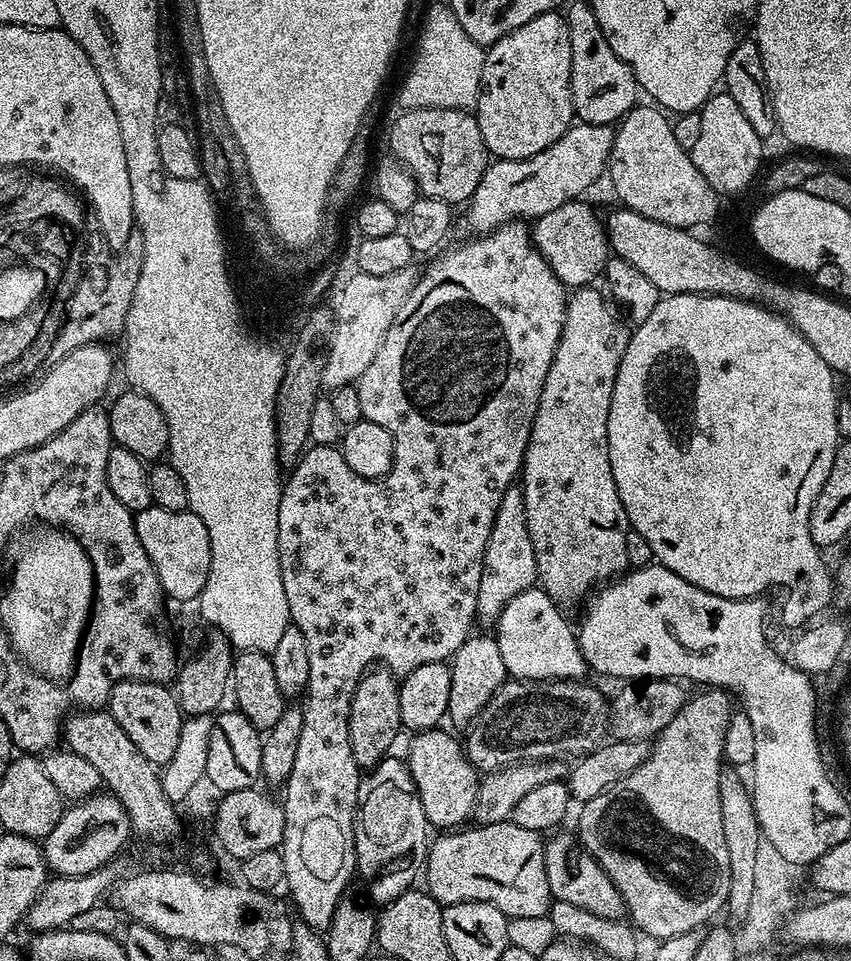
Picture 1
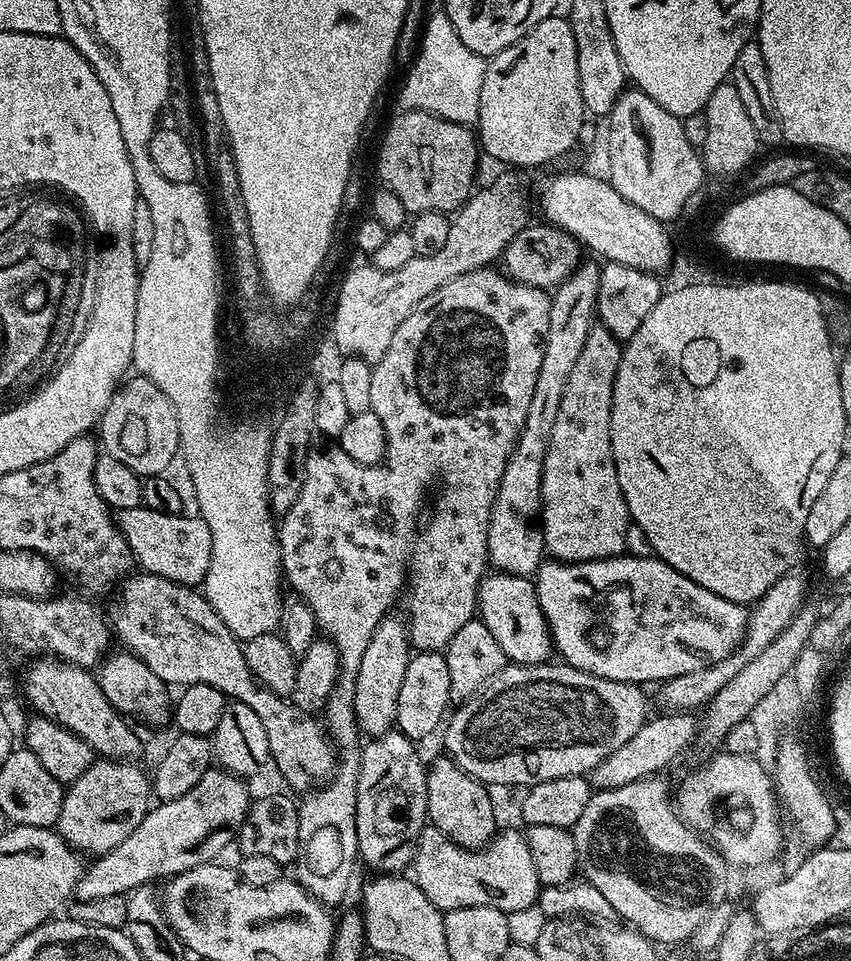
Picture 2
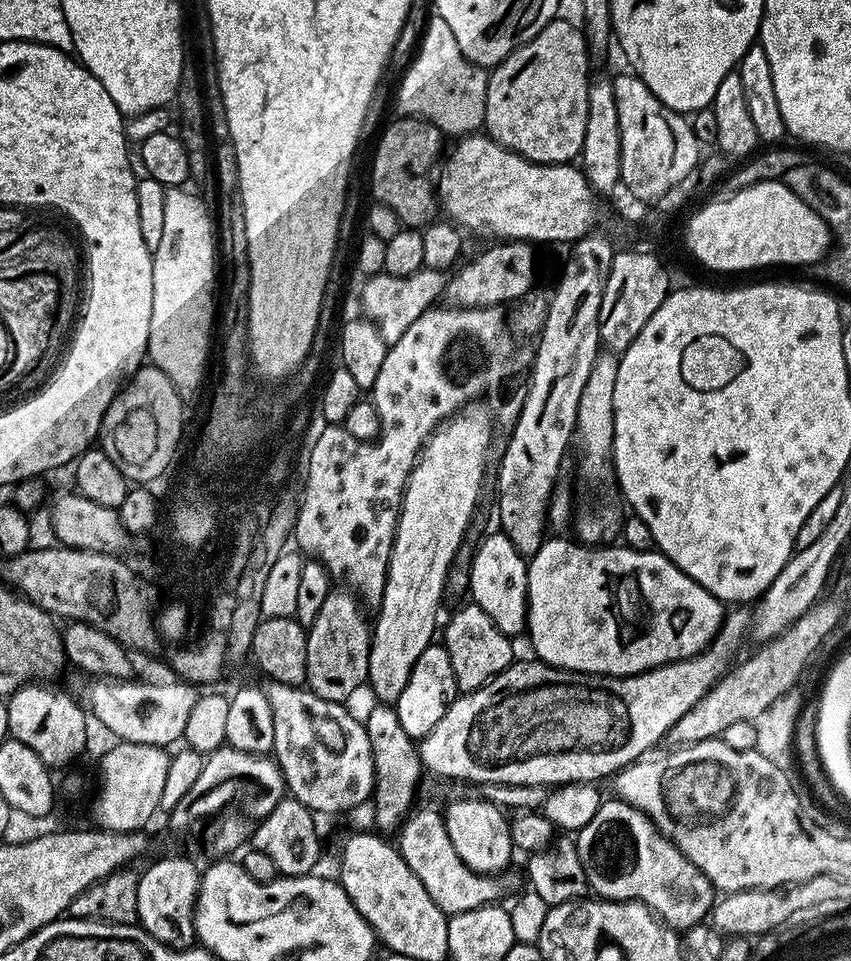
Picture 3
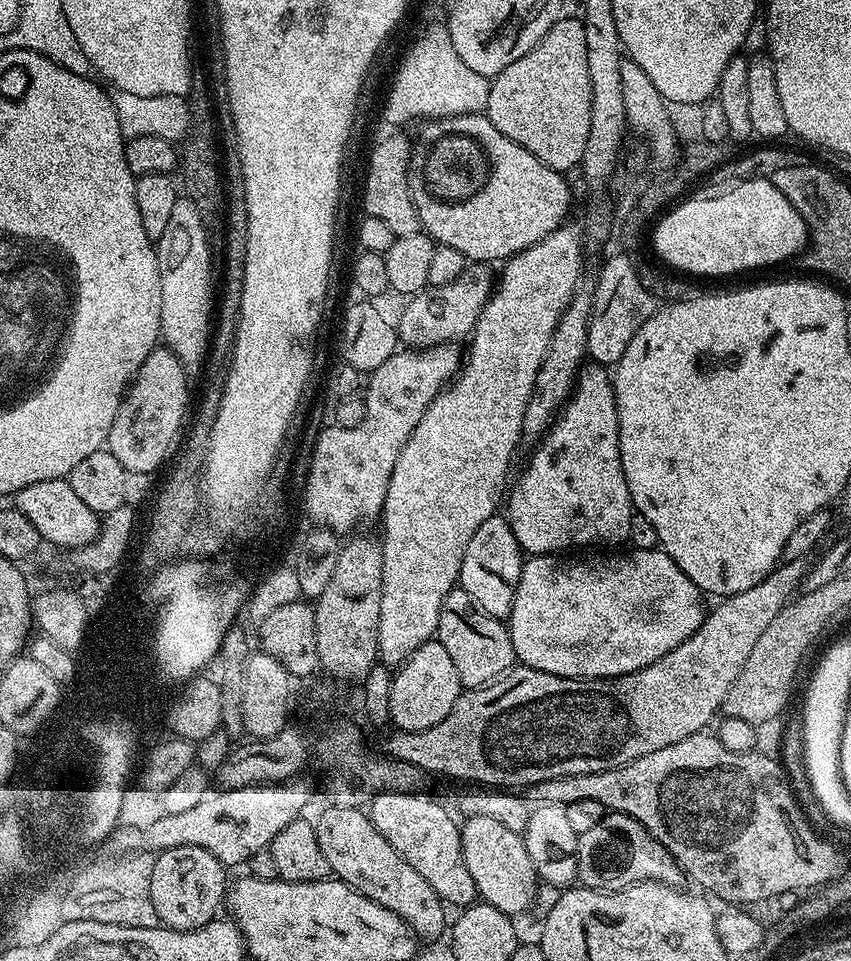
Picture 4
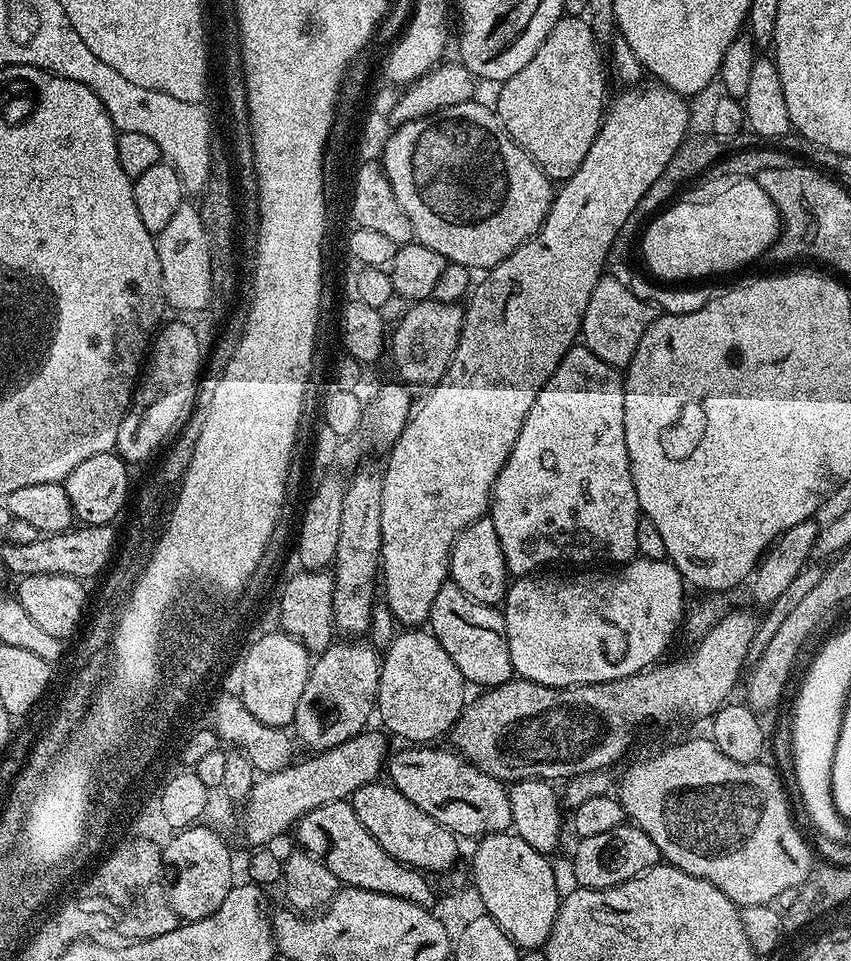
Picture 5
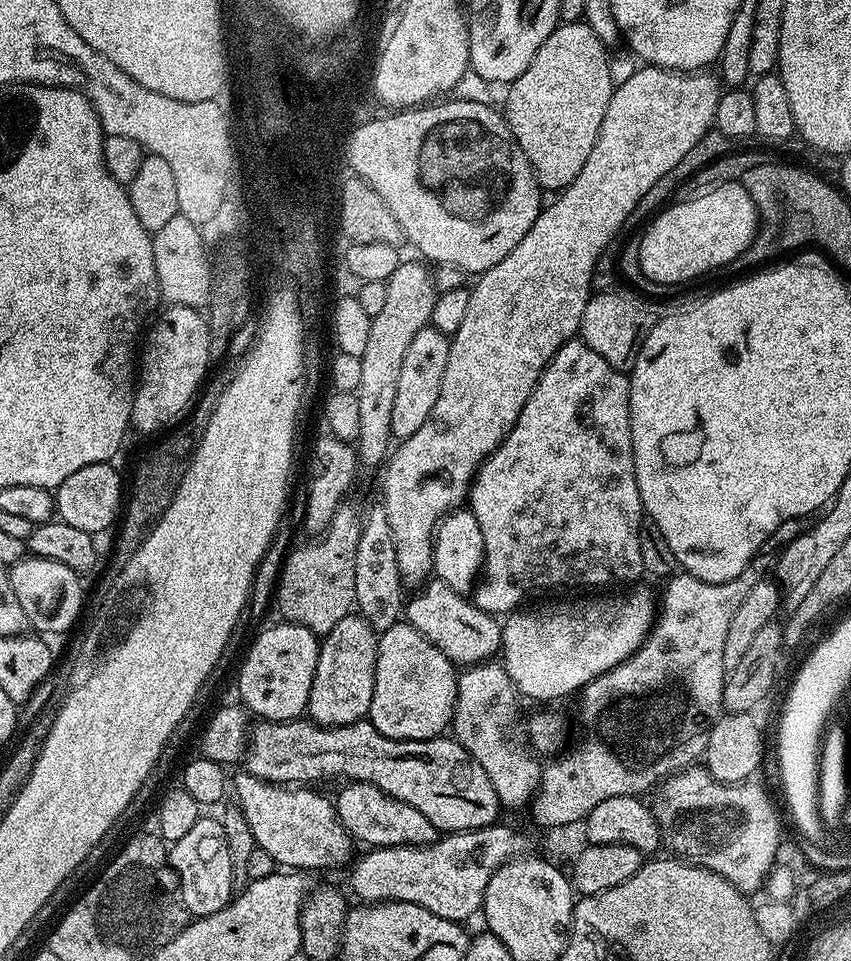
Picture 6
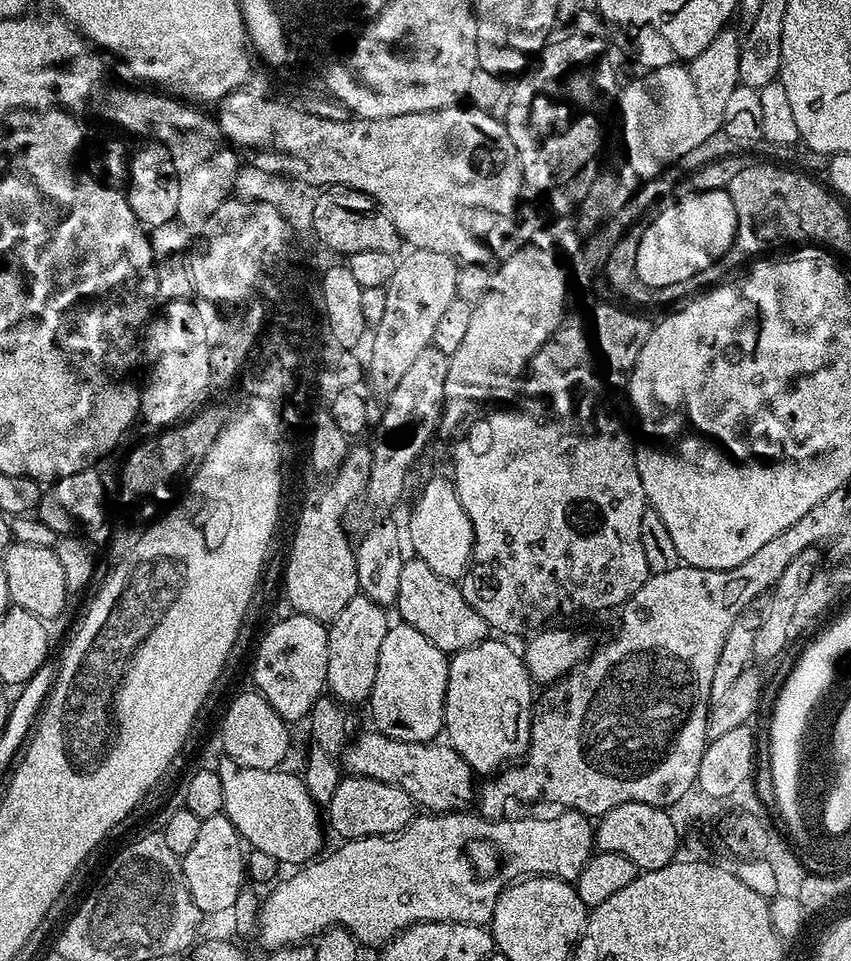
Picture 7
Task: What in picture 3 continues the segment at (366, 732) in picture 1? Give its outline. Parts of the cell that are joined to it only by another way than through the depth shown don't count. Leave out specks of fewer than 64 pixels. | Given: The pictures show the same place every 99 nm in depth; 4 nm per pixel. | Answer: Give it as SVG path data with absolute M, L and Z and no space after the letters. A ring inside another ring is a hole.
M480 402L464 405L459 414L449 416L432 431L432 435L424 441L424 447L416 457L416 465L412 467L412 473L404 487L400 517L396 523L396 537L388 559L386 586L382 602L375 613L376 624L374 620L374 627L371 629L372 645L366 684L367 687L372 687L379 703L395 705L398 694L402 694L406 682L410 682L410 670L414 670L414 662L418 662L422 650L433 643L435 636L432 635L435 632L437 635L436 615L440 612L440 599L444 596L444 582L448 578L452 559L468 532L468 523L476 512L476 503L484 488L484 471L488 468L488 447L492 444L494 416L482 405Z

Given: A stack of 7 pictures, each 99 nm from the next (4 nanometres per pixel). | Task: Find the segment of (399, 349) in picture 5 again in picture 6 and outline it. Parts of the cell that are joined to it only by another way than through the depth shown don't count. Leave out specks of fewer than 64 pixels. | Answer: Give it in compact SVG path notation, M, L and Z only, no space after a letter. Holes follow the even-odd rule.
M431 326L418 330L410 346L406 346L406 358L402 358L402 374L398 374L398 390L394 393L394 410L390 410L390 430L397 441L404 441L420 427L434 402L438 402L438 390L442 390L442 374L446 374L446 362L450 358L450 340L445 333Z

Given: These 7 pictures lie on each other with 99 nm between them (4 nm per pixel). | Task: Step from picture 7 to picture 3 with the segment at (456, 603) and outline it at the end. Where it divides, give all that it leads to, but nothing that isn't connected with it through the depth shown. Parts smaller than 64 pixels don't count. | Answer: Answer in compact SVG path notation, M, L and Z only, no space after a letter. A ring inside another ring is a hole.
M471 602L465 604L465 608L458 609L449 618L448 625L442 628L442 643L446 654L450 654L450 666L454 666L456 687L461 693L478 690L514 663L510 637L490 622L490 614L486 614L486 610Z

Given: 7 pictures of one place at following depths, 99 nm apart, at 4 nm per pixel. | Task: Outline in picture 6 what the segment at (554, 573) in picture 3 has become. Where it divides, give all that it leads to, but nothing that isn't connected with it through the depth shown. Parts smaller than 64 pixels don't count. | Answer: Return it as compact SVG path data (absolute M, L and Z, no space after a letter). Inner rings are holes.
M633 587L629 596L604 596L601 600L592 600L589 604L560 604L557 608L536 608L533 612L524 612L525 610L517 610L507 617L502 624L502 663L504 669L510 674L510 678L514 682L517 693L521 697L529 696L532 700L560 700L563 696L579 693L584 689L591 680L598 678L602 674L606 674L610 670L614 670L614 666L618 666L628 659L644 645L644 639L648 637L649 630L652 629L653 623L658 615L658 604L652 596L644 588Z

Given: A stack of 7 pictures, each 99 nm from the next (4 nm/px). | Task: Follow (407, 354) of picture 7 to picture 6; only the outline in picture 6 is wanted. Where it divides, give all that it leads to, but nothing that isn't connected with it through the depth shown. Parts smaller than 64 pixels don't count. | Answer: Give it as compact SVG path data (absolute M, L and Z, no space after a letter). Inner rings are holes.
M405 259L386 281L386 303L379 314L372 317L370 338L366 341L366 350L362 350L360 355L362 379L355 392L358 398L358 438L354 447L363 467L365 464L368 468L379 469L389 455L394 440L390 430L390 410L394 410L394 393L398 390L398 374L402 374L402 358L406 358L406 346L410 346L414 334L429 327L438 295L429 265L416 260Z

